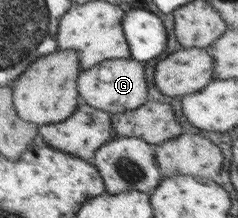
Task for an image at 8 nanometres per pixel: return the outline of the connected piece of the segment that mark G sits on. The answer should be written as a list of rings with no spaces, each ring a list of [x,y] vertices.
[[[132,58],[104,60],[88,70],[81,70],[77,88],[82,103],[104,110],[111,116],[128,110],[136,110],[148,100],[148,88],[144,82],[144,66],[140,64],[140,61]]]

